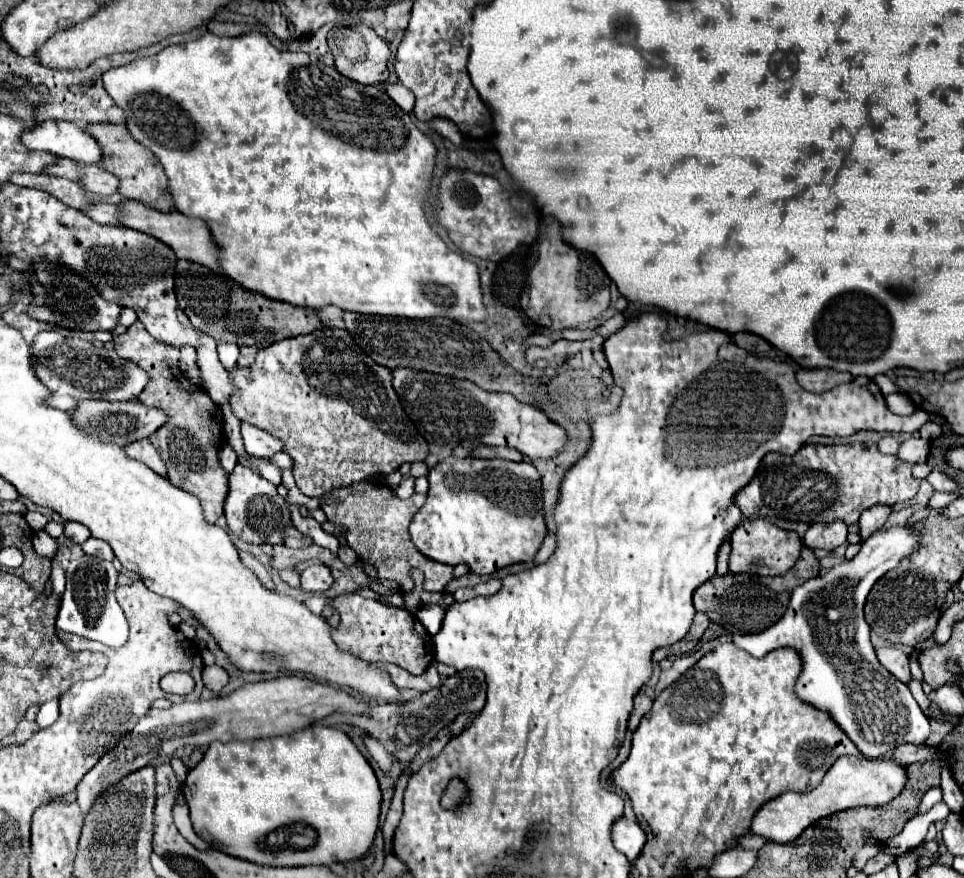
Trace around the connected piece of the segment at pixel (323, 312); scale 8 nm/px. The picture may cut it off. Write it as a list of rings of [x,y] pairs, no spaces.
[[[324,306],[318,310],[320,314],[320,322],[326,326],[326,328],[344,328],[344,322],[342,322],[342,310],[336,308],[336,306]]]

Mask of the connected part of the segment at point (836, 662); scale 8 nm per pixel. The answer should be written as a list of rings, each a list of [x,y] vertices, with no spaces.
[[[916,524],[878,530],[862,542],[862,550],[852,560],[796,586],[788,610],[768,630],[732,636],[732,642],[752,656],[784,646],[800,650],[804,666],[796,682],[796,694],[804,702],[826,710],[866,758],[880,758],[898,744],[922,744],[930,734],[930,722],[908,686],[892,676],[890,690],[890,672],[878,662],[870,644],[870,626],[864,620],[864,602],[872,586],[918,550],[920,536]]]

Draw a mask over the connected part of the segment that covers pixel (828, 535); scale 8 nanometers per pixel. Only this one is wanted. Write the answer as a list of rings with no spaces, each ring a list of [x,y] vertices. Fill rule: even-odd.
[[[840,520],[832,524],[812,524],[808,532],[804,534],[804,544],[812,550],[822,548],[822,550],[832,552],[834,548],[846,542],[846,534],[848,534],[848,528]]]

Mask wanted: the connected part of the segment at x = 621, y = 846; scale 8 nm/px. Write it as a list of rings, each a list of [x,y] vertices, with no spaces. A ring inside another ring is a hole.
[[[622,818],[614,824],[612,842],[614,842],[616,850],[620,850],[622,854],[626,854],[626,856],[636,854],[636,858],[638,858],[644,844],[646,844],[646,834],[644,834],[644,830],[640,828],[638,822]]]

